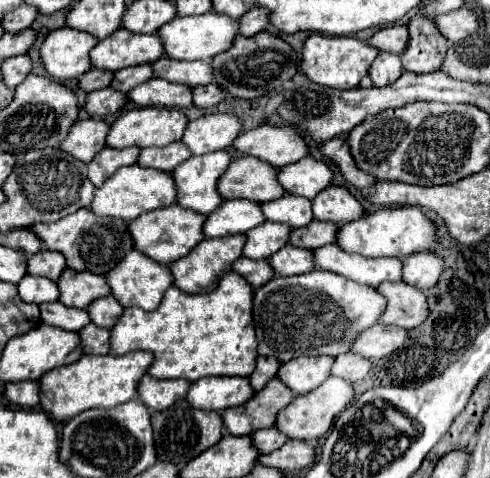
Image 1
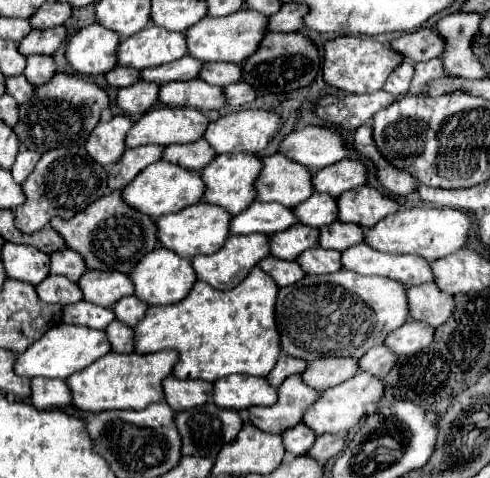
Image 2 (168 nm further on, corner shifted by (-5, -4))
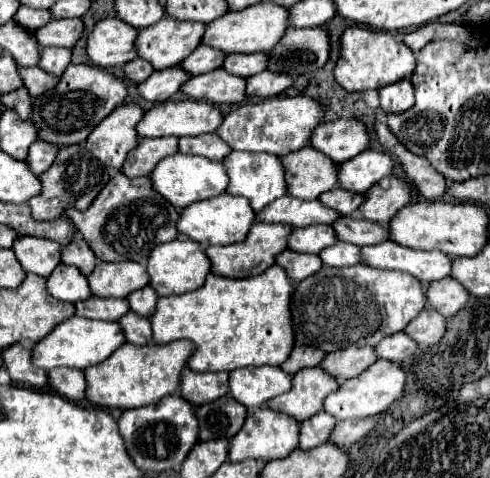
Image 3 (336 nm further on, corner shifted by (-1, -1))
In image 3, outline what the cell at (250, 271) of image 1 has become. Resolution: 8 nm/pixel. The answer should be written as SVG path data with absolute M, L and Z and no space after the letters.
M285 249L277 255L277 265L283 265L287 277L291 277L291 281L297 283L317 273L321 269L321 259L317 255L301 255L301 253Z

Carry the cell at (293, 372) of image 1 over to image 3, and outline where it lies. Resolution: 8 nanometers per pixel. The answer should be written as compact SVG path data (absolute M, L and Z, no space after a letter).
M349 347L325 355L319 367L325 369L333 379L351 379L375 363L375 359L373 347Z

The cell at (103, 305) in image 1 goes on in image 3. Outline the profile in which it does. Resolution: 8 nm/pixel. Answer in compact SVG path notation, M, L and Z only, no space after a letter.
M147 285L143 289L137 289L133 291L129 297L127 297L127 303L129 303L129 309L145 319L149 319L153 315L153 309L155 309L155 303L157 303L157 295L155 291Z

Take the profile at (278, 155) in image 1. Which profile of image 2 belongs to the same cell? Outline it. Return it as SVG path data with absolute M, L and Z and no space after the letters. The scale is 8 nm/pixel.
M307 126L293 130L279 148L289 160L305 164L313 172L327 168L347 156L345 140L339 132L321 126Z

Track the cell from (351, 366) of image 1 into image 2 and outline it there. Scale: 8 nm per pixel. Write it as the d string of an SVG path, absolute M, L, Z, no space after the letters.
M385 346L371 348L363 358L361 358L361 370L363 372L373 372L373 376L385 376L397 362L397 354Z

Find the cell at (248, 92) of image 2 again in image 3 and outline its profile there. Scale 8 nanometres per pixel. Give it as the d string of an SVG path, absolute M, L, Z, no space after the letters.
M261 71L255 77L247 77L245 93L247 97L275 97L289 85L291 85L291 79L287 75Z

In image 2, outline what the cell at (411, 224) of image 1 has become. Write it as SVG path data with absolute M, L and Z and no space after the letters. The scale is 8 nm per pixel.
M415 206L415 208L401 208L395 214L385 216L375 228L365 232L365 242L377 248L379 252L389 254L419 254L429 262L445 258L449 254L459 252L469 238L471 218L467 212L457 208L435 208L435 206Z

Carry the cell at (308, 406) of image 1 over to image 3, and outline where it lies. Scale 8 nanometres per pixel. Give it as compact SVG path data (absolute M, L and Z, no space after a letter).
M379 359L373 365L369 365L369 369L365 369L365 373L359 373L359 377L343 381L335 393L325 397L323 411L333 415L337 421L373 417L373 415L383 413L397 397L401 397L403 387L405 387L405 373L401 371L401 367L397 367L385 359Z

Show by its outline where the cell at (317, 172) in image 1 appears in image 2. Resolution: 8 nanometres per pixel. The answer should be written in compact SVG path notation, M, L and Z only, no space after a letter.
M345 158L329 168L319 170L313 176L313 188L317 192L327 192L331 196L341 196L347 190L363 186L367 180L367 168L359 160Z

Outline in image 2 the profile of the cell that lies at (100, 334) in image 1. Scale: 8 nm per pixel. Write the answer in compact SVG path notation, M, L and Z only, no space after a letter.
M113 320L113 324L109 324L109 328L105 332L107 332L109 342L115 352L133 352L135 332L131 326L121 324L119 320Z

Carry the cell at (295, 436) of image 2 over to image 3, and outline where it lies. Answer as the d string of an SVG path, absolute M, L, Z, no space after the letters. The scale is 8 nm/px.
M323 411L309 417L309 421L303 421L301 429L299 429L299 449L307 451L307 449L313 449L313 447L325 443L329 439L333 427L335 427L335 419Z

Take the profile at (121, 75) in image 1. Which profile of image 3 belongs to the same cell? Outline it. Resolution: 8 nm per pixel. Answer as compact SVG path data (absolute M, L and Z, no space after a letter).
M199 45L181 63L181 69L185 69L185 73L189 73L189 75L201 75L201 73L209 73L209 71L221 67L223 59L225 59L225 53L221 53L213 47L207 47L207 45Z

